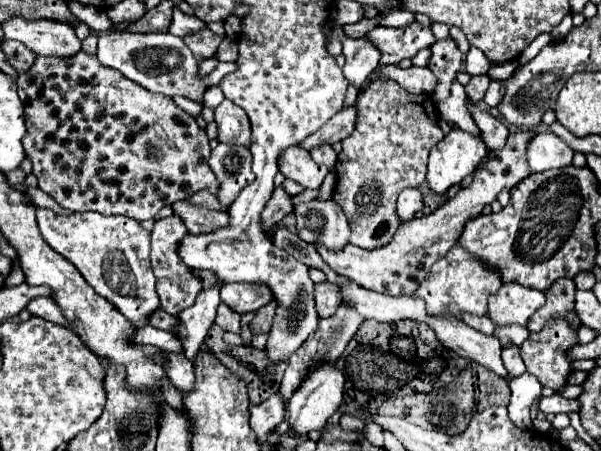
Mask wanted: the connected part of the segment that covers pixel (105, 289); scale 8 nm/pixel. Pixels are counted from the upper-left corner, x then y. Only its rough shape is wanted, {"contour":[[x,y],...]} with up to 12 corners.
{"contour":[[37,208],[45,242],[135,328],[159,296],[151,232]]}

